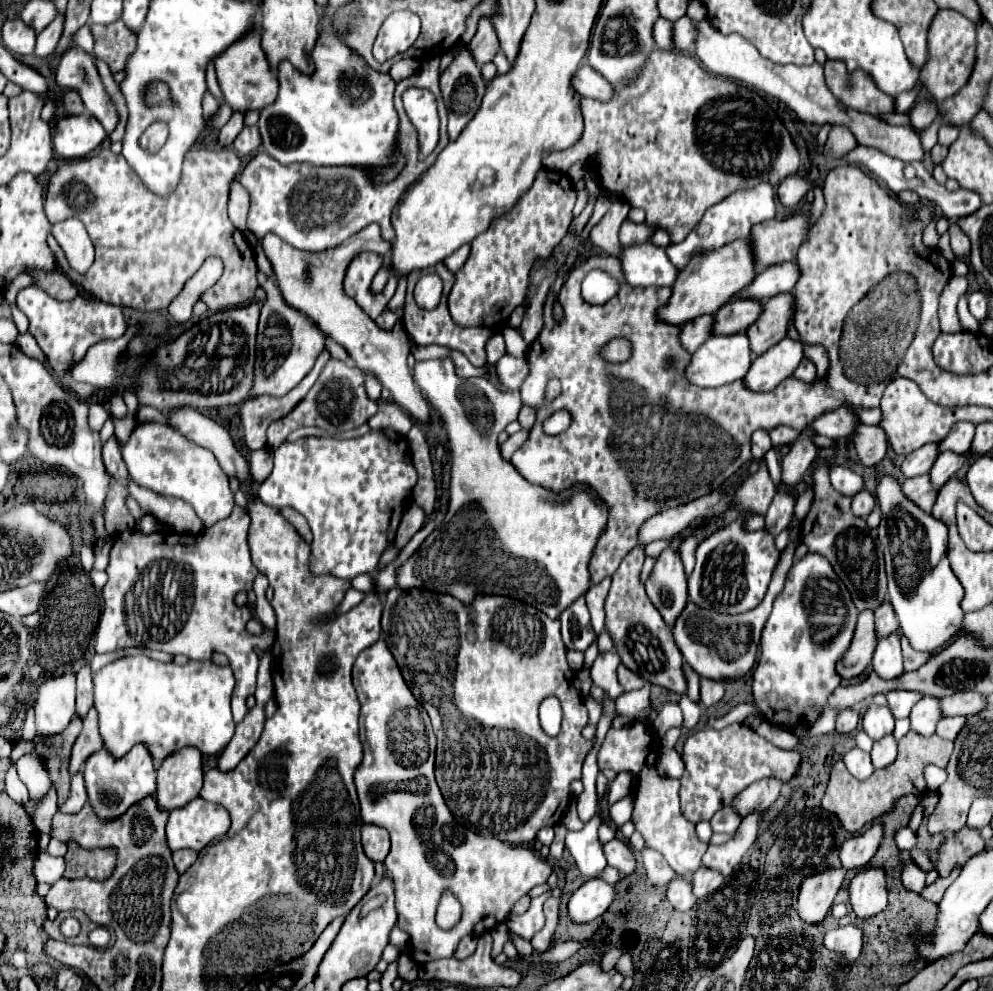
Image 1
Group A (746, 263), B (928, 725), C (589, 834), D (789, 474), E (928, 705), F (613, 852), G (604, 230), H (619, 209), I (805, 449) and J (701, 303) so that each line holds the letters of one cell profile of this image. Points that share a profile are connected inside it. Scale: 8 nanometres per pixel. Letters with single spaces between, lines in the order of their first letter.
A J
B E
C
D I
F
G H

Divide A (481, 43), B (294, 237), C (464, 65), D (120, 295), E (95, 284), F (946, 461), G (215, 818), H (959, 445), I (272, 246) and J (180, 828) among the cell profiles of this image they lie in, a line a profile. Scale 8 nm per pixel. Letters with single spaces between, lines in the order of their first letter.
A
B
C
D E
F
G J
H
I

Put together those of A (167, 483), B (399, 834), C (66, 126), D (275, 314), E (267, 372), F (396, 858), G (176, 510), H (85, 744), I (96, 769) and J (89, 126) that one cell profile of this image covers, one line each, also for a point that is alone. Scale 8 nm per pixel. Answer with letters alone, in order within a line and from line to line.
A
B F
C J
D E
G
H
I

